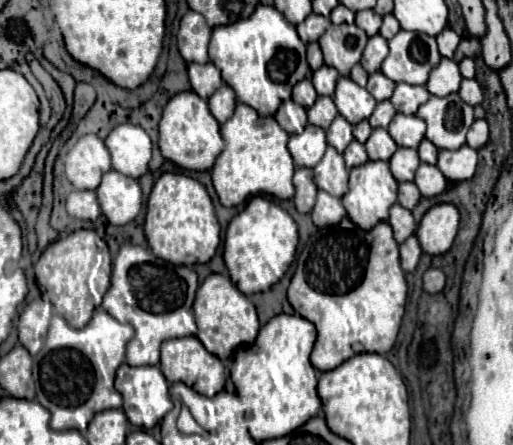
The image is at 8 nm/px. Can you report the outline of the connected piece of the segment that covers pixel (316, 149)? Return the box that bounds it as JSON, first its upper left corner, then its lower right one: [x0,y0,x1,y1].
[288,126,326,168]

